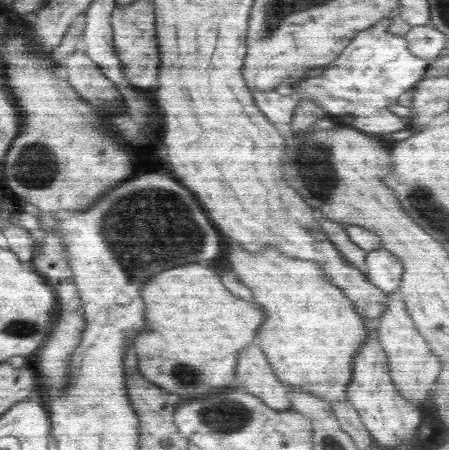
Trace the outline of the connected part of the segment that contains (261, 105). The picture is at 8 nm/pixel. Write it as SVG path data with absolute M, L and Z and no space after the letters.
M386 20L380 21L356 34L350 46L346 46L344 52L334 60L334 64L326 66L322 76L308 77L308 80L300 82L294 94L282 96L277 92L254 92L256 106L270 122L288 124L300 98L310 98L322 110L326 106L328 114L352 114L352 126L358 130L366 130L368 134L394 134L396 130L404 130L410 120L398 118L388 110L388 106L396 104L398 96L402 96L406 90L414 88L416 82L422 80L429 61L414 56L408 48L407 40L403 36L390 34L387 31L388 25Z

